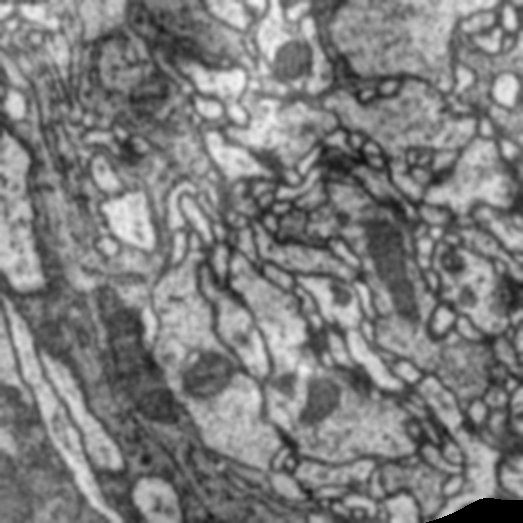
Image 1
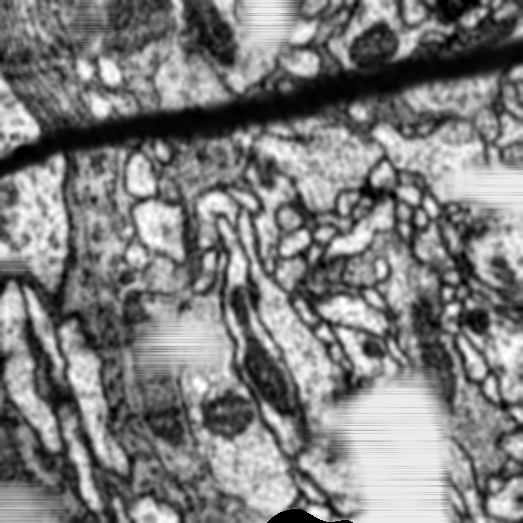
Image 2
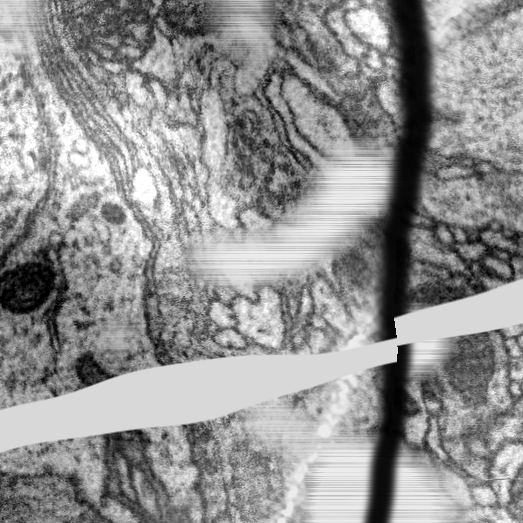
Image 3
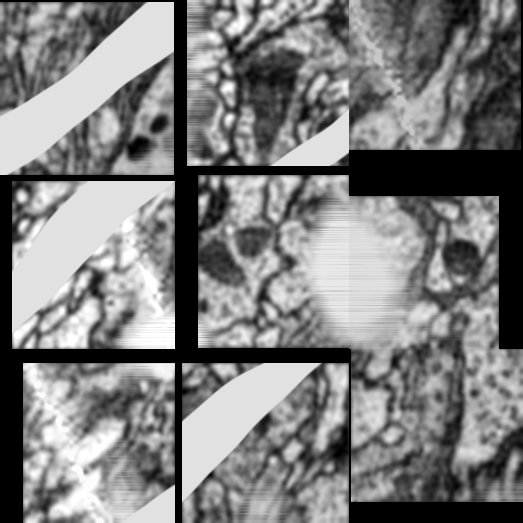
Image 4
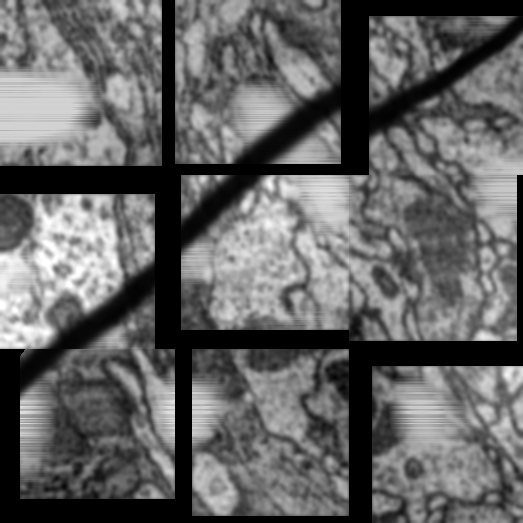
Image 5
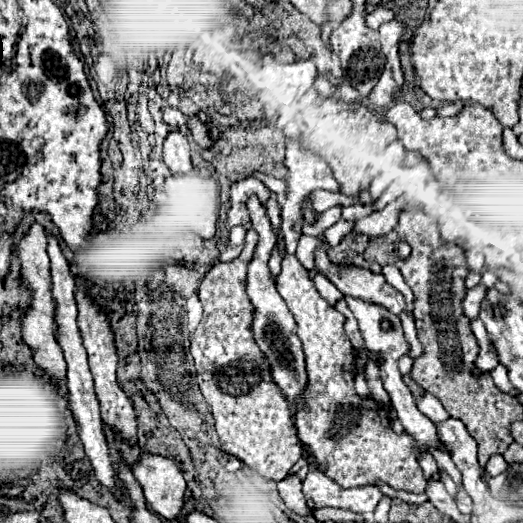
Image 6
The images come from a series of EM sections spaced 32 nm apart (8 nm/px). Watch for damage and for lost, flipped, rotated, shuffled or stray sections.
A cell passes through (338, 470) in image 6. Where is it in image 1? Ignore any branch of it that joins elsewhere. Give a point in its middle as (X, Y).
(326, 414)

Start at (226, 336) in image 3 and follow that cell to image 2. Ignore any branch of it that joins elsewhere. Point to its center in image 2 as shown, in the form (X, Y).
(137, 255)

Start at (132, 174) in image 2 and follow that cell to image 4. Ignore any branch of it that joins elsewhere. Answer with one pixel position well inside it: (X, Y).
(380, 364)

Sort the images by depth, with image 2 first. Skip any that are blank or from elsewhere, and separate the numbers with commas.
2, 6, 1, 4, 5, 3

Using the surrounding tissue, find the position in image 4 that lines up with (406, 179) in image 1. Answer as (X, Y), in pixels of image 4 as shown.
(235, 19)

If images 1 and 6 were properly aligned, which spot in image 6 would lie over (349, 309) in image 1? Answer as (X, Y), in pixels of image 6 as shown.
(391, 338)

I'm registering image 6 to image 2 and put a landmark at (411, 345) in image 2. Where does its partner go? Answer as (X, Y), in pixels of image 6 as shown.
(426, 327)

